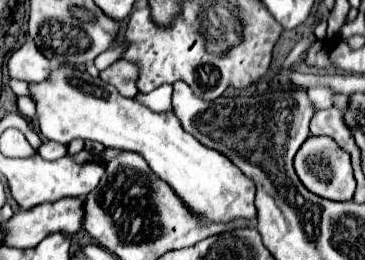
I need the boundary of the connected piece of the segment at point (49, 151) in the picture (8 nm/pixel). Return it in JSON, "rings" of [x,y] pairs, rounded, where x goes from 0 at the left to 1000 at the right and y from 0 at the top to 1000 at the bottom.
{"rings":[[[134,538],[112,558],[104,573],[104,588],[123,615],[153,615],[181,596],[184,562]]]}

